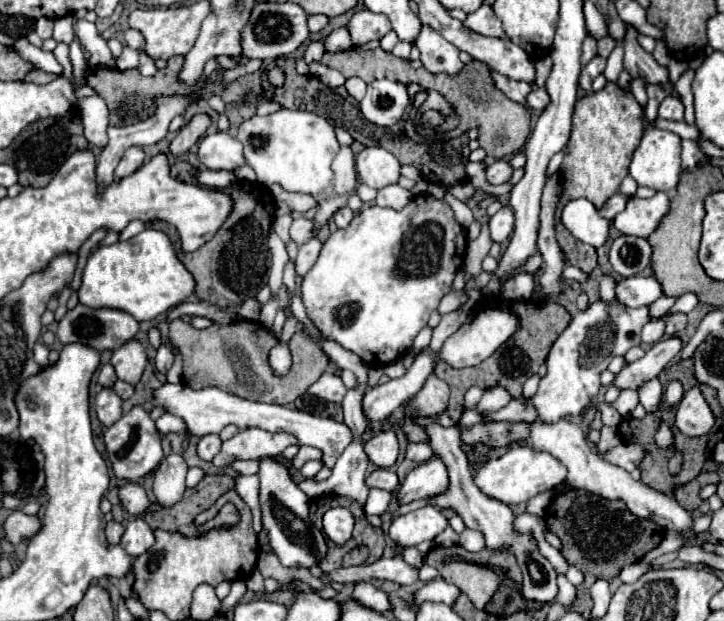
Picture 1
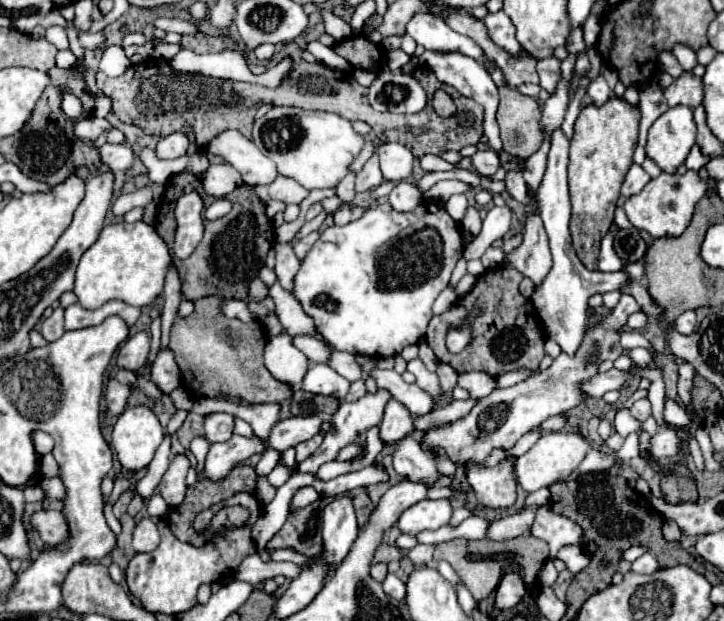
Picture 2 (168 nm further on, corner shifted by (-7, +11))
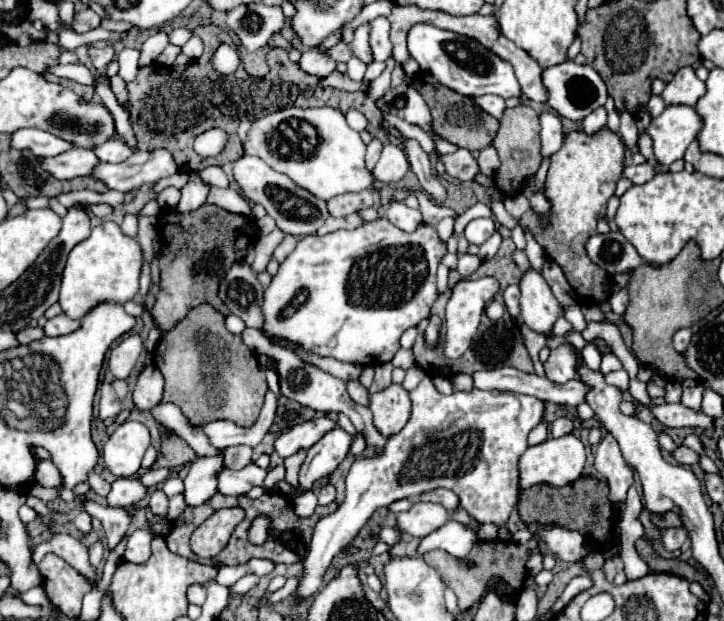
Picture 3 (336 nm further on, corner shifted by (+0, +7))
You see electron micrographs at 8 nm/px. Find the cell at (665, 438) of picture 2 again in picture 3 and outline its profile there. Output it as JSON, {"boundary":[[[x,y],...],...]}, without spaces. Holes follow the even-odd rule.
{"boundary":[[[681,445],[677,451],[673,451],[673,457],[675,457],[681,465],[697,465],[697,463],[699,463],[699,455],[697,455],[693,449],[685,447],[685,445]]]}

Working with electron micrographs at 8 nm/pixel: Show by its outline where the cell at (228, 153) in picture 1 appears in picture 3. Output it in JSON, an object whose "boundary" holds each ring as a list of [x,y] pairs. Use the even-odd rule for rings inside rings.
{"boundary":[[[243,155],[241,159],[237,159],[235,161],[235,181],[241,189],[241,195],[251,203],[263,205],[267,215],[271,215],[275,219],[277,229],[281,229],[283,233],[289,233],[289,235],[295,235],[295,237],[313,235],[323,225],[323,221],[329,217],[327,203],[323,199],[317,199],[307,189],[295,185],[287,175],[283,175],[279,171],[273,171],[259,157]]]}

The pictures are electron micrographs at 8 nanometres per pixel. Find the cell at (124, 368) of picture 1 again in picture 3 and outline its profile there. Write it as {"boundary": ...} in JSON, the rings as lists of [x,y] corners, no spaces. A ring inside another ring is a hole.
{"boundary":[[[139,335],[125,337],[109,355],[109,371],[115,379],[127,379],[143,351],[143,339]]]}

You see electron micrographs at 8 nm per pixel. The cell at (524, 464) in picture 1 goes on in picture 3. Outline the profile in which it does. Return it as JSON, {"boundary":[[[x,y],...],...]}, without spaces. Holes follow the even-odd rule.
{"boundary":[[[563,435],[559,439],[547,439],[535,447],[529,447],[521,459],[519,459],[519,469],[521,469],[521,479],[519,485],[521,489],[527,489],[531,485],[547,483],[555,487],[571,485],[571,481],[577,481],[583,473],[585,467],[585,447],[575,435]]]}

